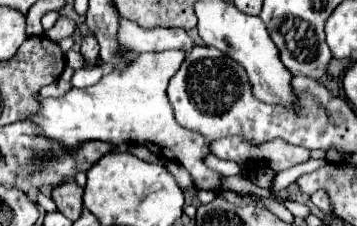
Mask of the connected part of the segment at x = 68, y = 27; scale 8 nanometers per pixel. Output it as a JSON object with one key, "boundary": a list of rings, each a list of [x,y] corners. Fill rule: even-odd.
{"boundary":[[[60,17],[60,21],[58,21],[50,31],[46,31],[46,37],[52,39],[54,43],[60,43],[62,39],[70,37],[70,35],[74,33],[74,29],[76,29],[76,23],[74,23],[72,19],[68,19],[68,17]]]}

